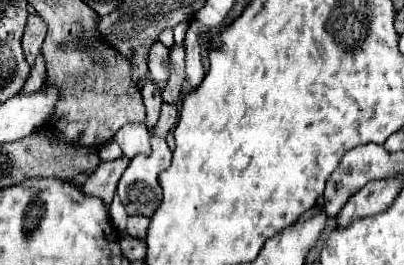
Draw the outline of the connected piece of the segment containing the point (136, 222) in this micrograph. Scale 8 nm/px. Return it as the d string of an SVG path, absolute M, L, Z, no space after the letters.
M129 216L129 218L127 218L127 232L129 232L133 238L145 240L147 224L149 224L149 218L145 218L145 216Z

